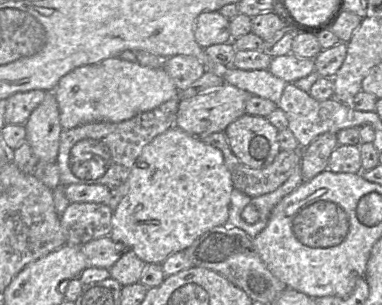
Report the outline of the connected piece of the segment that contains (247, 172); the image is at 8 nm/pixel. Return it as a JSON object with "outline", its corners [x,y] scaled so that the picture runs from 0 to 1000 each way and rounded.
{"outline":[[[565,433],[518,452],[581,498],[613,616],[660,649],[720,626],[788,534],[793,489],[777,485],[759,495],[736,492],[709,538],[662,554],[615,511],[589,433]]]}

